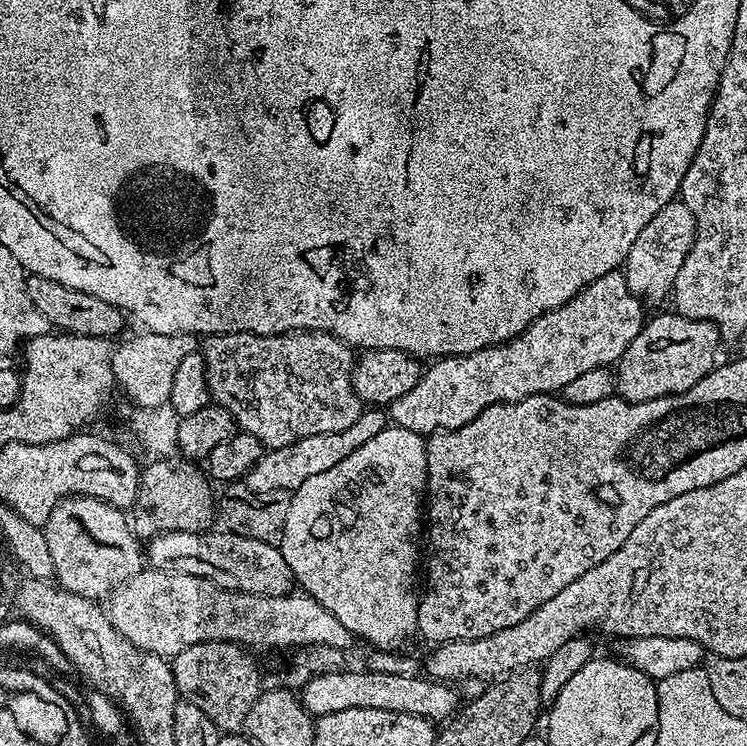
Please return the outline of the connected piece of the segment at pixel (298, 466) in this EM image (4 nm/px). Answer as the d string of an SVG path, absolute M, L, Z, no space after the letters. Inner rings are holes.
M369 407L361 411L358 422L354 422L354 426L346 426L346 430L310 434L310 438L298 438L298 442L290 442L290 446L267 449L263 458L245 474L242 482L254 494L274 494L274 490L293 493L298 486L302 486L302 482L306 482L306 478L314 478L314 474L322 474L338 466L342 458L350 458L358 446L370 442L374 434L382 434L382 430L389 424L389 417L379 407Z

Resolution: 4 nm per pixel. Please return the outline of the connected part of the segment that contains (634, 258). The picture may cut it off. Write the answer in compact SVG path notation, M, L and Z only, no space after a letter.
M677 198L671 204L662 206L646 226L642 226L642 234L630 246L630 254L625 258L622 271L630 290L641 301L649 305L667 301L672 295L672 283L682 270L682 262L686 262L686 254L690 254L690 246L696 241L696 223L694 214L690 214L690 206Z

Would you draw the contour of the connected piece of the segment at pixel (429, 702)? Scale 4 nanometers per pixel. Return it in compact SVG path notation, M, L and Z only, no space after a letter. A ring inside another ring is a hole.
M327 672L312 676L299 689L300 705L314 718L338 714L338 710L390 710L414 714L433 722L444 722L456 715L462 704L459 691L454 692L449 683L439 682L423 675L382 674L381 672Z

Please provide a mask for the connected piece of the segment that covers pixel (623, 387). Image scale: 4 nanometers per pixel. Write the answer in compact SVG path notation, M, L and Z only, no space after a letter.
M675 310L664 312L653 320L651 317L615 365L617 393L633 404L677 396L679 392L690 390L690 386L702 382L702 378L717 367L716 351L720 343L719 330L708 320L686 318Z

